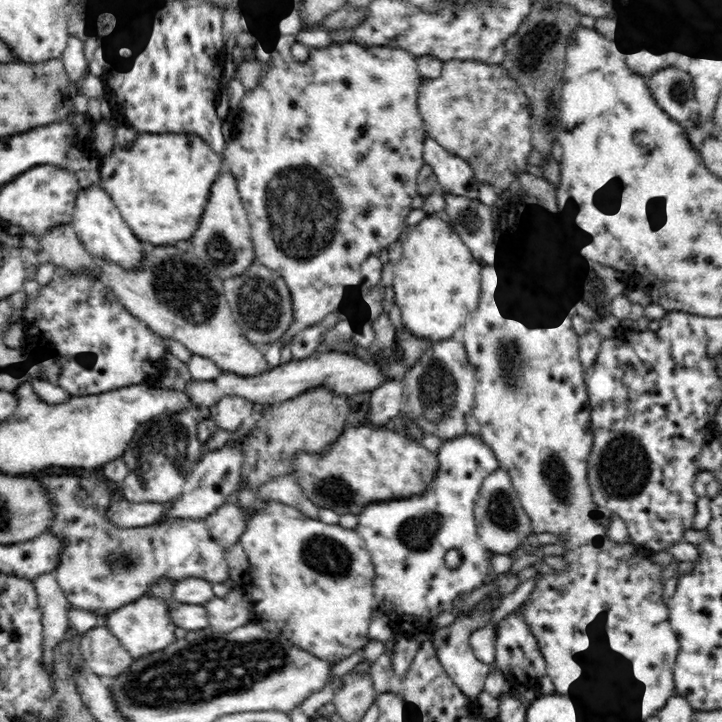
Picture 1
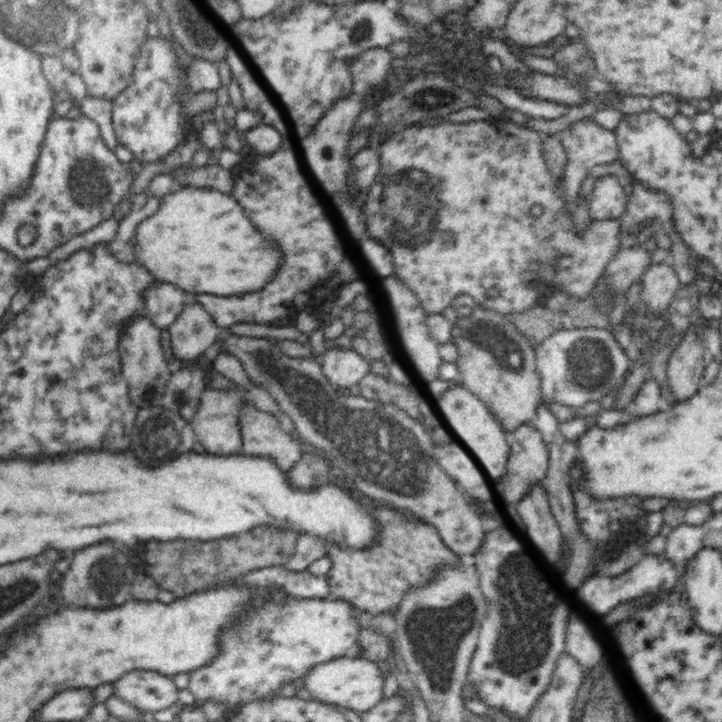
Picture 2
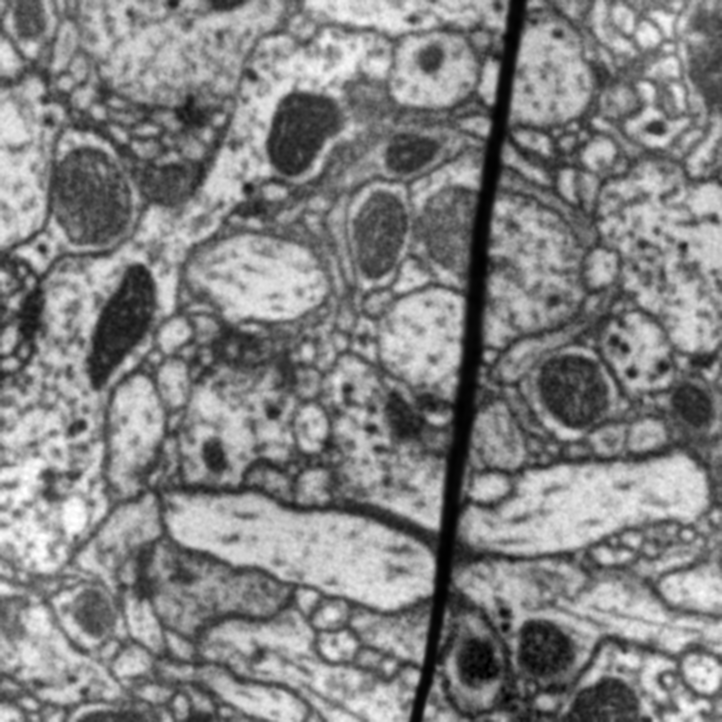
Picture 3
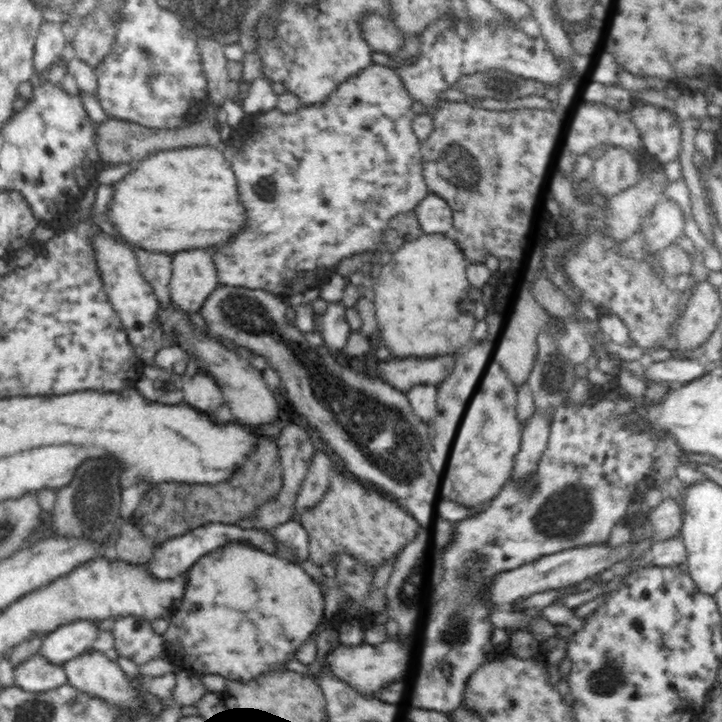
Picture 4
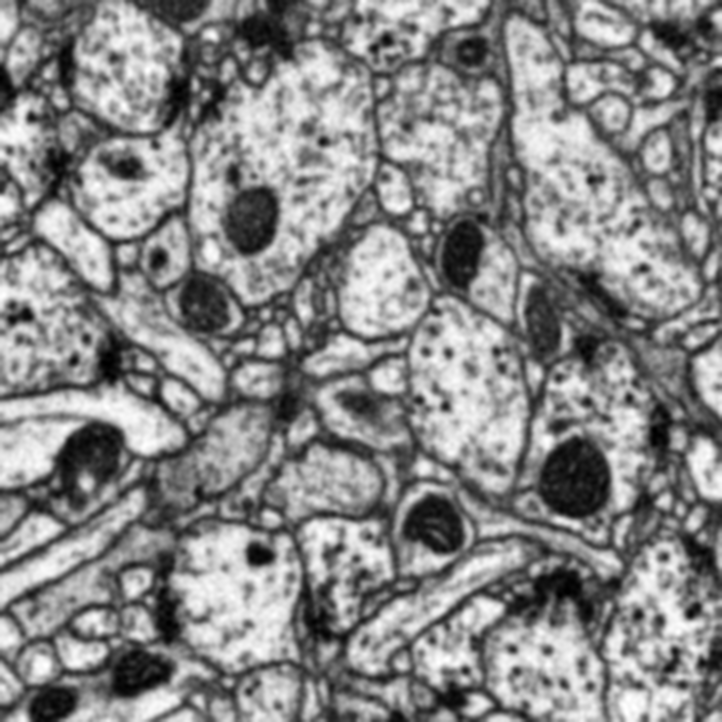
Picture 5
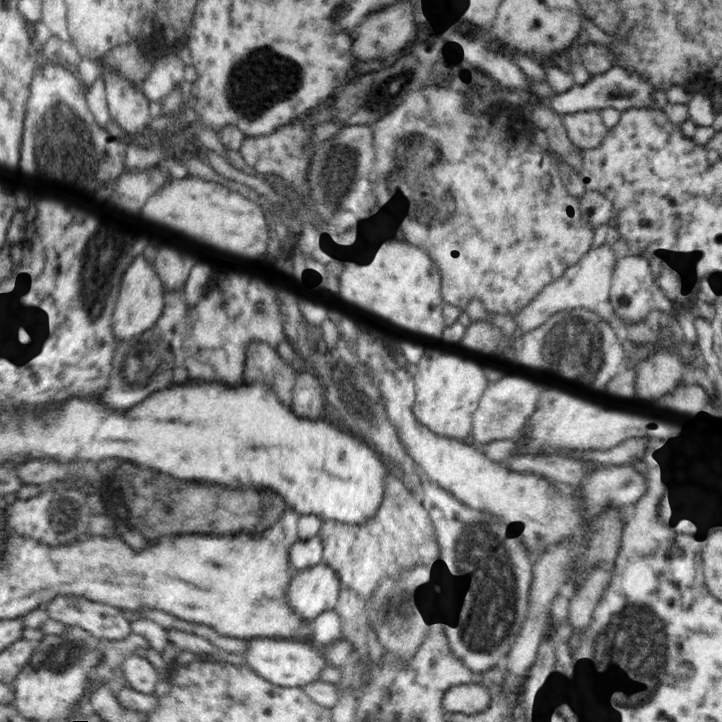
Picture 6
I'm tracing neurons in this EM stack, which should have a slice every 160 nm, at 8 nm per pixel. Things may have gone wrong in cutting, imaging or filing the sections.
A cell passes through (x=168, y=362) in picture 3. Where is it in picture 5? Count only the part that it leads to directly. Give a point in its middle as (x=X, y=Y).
(x=166, y=257)

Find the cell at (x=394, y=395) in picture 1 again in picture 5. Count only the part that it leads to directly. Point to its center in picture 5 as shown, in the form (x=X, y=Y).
(x=305, y=429)

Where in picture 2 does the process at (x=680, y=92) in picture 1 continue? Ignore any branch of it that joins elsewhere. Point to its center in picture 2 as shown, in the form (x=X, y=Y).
(x=609, y=202)

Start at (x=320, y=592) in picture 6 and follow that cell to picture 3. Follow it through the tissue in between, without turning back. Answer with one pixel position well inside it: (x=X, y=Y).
(x=340, y=647)

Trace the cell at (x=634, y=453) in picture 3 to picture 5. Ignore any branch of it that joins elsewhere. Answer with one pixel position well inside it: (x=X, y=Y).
(x=696, y=231)

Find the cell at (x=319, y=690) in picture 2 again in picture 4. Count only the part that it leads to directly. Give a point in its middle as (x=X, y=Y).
(x=367, y=670)

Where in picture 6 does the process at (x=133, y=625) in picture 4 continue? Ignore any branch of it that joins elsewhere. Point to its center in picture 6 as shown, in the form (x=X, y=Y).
(x=99, y=620)

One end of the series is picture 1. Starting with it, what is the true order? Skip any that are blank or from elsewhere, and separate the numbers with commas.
1, 5, 4, 2, 6, 3

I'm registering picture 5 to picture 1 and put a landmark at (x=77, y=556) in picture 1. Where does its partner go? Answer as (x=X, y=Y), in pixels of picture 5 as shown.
(x=8, y=561)

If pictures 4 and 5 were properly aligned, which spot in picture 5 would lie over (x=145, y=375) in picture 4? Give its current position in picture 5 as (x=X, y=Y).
(x=125, y=373)

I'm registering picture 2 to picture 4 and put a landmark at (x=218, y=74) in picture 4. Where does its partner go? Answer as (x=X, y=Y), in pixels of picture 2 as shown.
(x=212, y=99)

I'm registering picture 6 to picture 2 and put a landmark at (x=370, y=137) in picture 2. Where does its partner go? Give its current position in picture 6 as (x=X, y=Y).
(x=366, y=103)

